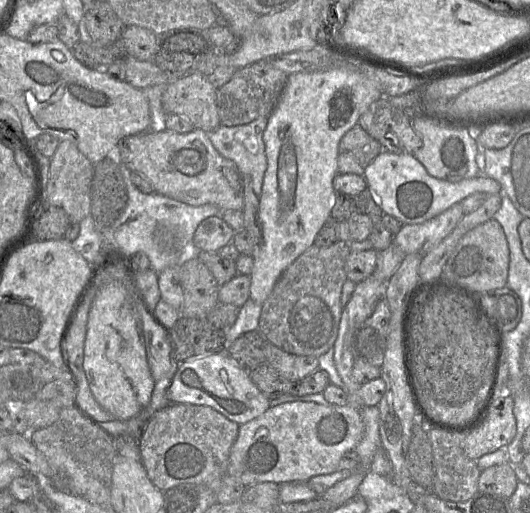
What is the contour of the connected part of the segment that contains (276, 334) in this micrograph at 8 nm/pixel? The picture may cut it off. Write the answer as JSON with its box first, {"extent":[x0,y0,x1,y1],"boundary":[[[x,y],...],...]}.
{"extent":[259,241,351,357],"boundary":[[[344,241],[327,247],[313,244],[283,271],[262,304],[259,318],[259,330],[269,342],[294,355],[315,357],[334,346],[343,311],[340,297],[347,280],[345,265],[351,251]]]}

